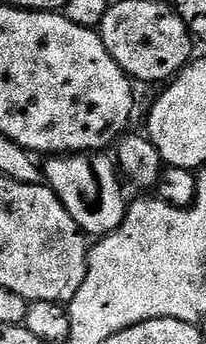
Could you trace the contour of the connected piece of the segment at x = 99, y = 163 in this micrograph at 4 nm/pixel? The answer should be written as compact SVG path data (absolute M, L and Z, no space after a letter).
M53 155L43 165L44 180L49 188L61 200L63 207L67 207L71 219L75 219L82 233L93 239L106 237L120 227L127 208L127 200L121 194L122 178L118 166L112 156L105 156L109 155Z

